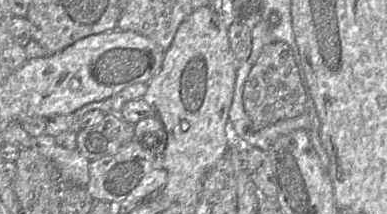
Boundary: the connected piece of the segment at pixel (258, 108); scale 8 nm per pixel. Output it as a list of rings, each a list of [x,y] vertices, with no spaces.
[[[284,42],[264,47],[246,79],[243,104],[252,123],[252,131],[259,131],[278,121],[298,117],[306,112],[307,93],[290,46]]]

